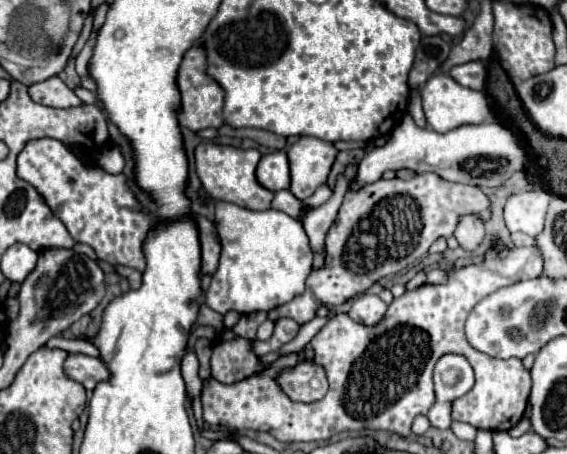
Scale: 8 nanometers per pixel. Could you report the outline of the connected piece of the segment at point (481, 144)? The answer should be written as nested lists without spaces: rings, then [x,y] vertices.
[[[407,114],[401,120],[401,124],[393,130],[391,140],[383,148],[373,148],[363,156],[363,160],[357,164],[357,174],[355,180],[351,180],[349,188],[359,190],[371,182],[377,182],[387,170],[397,172],[401,168],[413,170],[417,174],[435,172],[451,182],[463,182],[481,188],[497,188],[511,174],[521,172],[525,160],[525,150],[517,144],[515,134],[505,126],[499,126],[499,122],[495,120],[477,126],[461,126],[451,132],[439,134],[435,130],[415,126],[413,118]]]

